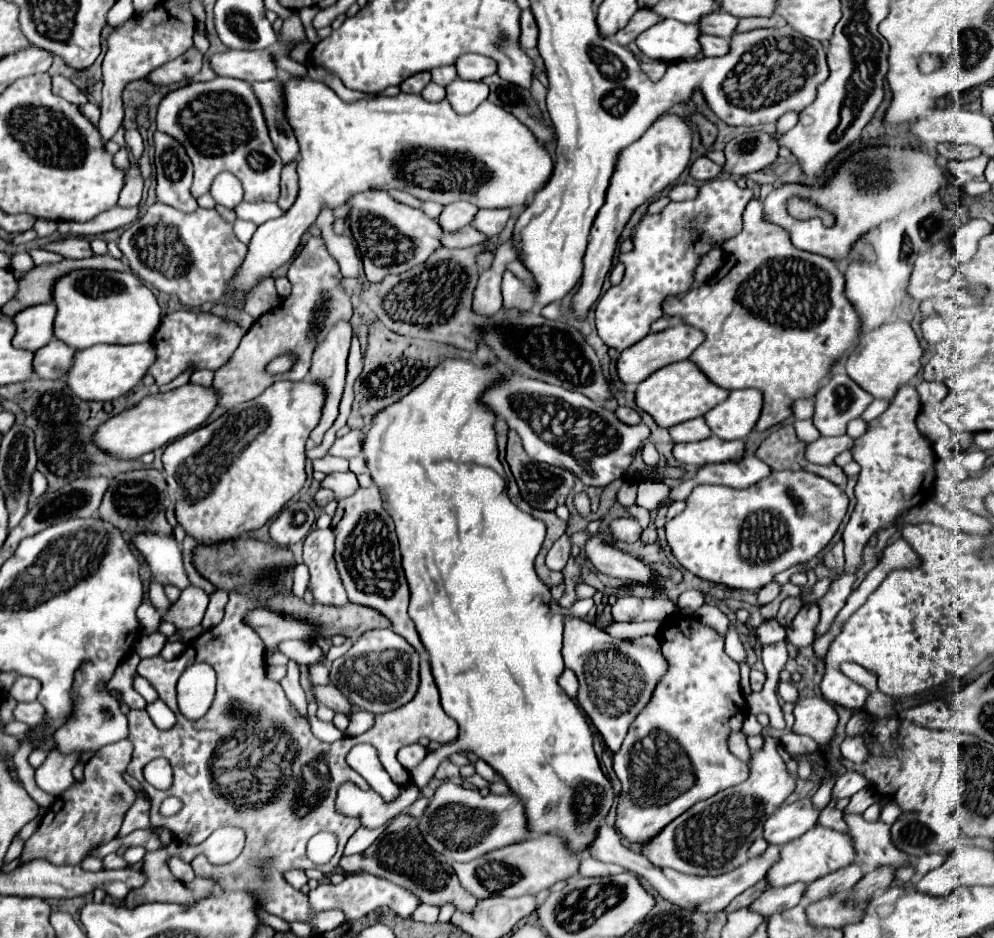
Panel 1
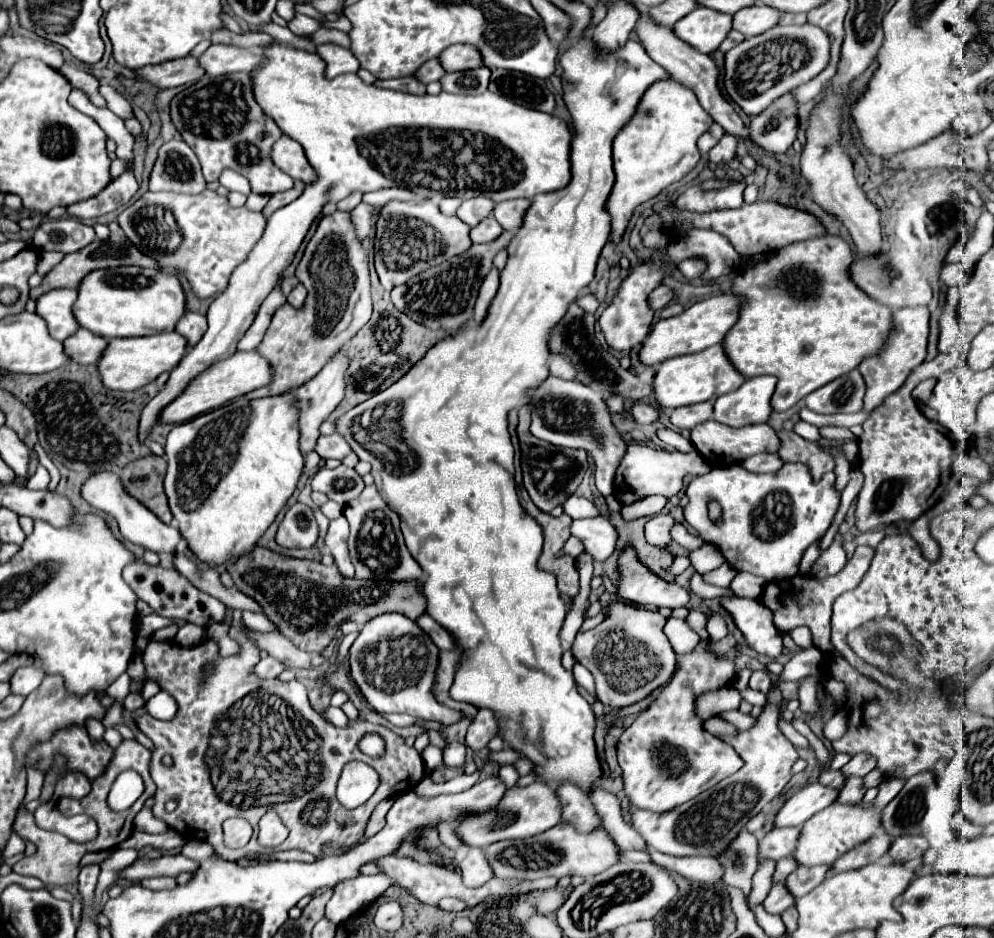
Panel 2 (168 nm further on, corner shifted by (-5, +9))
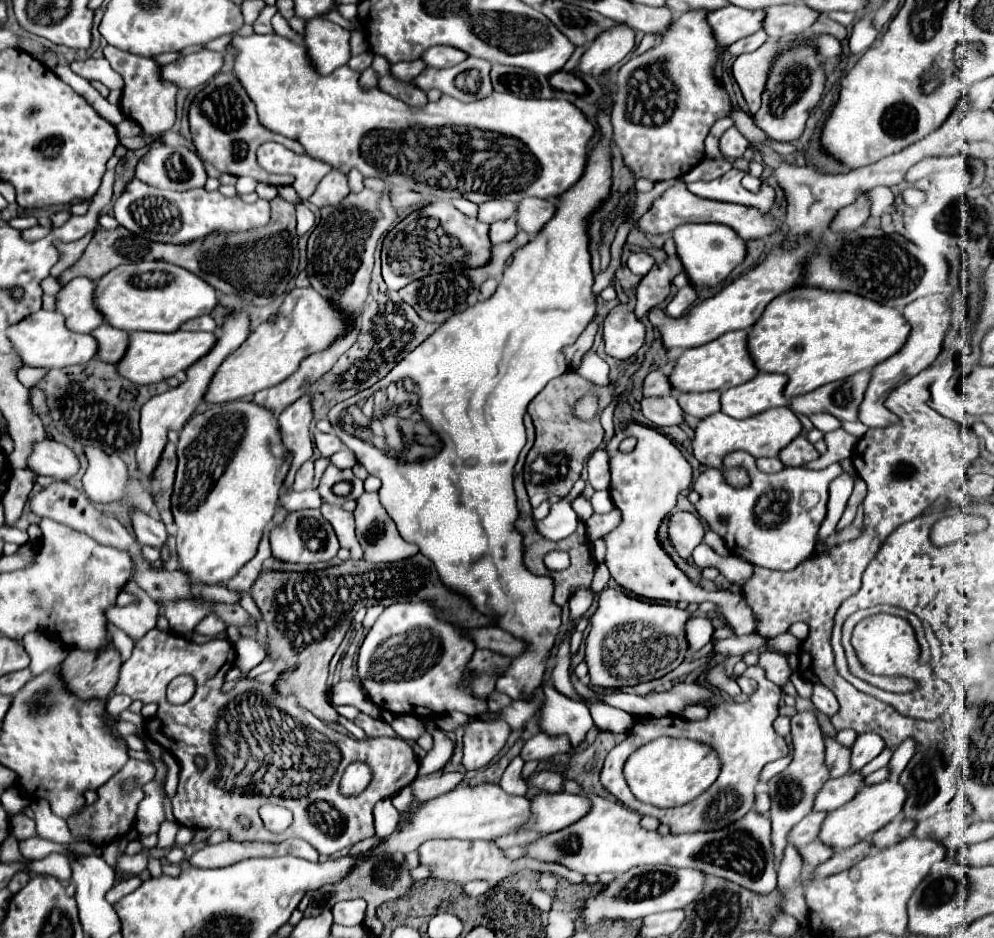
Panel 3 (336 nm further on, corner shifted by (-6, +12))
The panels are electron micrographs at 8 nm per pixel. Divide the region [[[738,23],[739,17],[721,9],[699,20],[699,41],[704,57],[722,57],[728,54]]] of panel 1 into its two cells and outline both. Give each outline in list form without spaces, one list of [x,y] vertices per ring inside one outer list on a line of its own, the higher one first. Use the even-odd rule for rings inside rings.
[[[721,9],[699,20],[701,34],[720,36],[728,41],[737,33],[738,23],[739,17]]]
[[[701,34],[699,41],[704,57],[722,57],[730,50],[730,41],[720,36]]]

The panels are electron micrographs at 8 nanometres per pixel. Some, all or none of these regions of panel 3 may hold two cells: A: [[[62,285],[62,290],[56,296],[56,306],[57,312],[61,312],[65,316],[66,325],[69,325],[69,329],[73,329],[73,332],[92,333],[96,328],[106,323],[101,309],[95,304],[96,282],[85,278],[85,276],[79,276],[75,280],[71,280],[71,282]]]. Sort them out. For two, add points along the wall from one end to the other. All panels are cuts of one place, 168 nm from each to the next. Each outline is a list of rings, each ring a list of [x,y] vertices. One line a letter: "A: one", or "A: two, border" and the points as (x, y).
A: one

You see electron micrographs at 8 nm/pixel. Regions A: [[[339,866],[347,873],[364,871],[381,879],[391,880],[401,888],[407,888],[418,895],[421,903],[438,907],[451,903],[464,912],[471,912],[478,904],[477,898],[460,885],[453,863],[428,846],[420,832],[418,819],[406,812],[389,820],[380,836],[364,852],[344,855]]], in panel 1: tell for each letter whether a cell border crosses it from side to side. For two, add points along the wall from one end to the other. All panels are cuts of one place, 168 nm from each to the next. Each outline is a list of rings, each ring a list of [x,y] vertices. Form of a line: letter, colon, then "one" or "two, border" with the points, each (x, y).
A: one

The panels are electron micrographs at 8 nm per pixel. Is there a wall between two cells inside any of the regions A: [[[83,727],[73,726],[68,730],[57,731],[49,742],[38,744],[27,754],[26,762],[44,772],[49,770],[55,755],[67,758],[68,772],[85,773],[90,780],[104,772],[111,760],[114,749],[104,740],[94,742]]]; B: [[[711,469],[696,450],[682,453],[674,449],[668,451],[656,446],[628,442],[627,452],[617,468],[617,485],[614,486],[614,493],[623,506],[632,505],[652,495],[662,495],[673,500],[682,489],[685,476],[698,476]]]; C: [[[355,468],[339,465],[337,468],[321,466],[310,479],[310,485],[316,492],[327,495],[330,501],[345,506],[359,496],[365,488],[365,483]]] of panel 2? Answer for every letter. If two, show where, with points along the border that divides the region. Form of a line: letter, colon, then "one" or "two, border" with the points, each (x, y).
A: one
B: one
C: one

